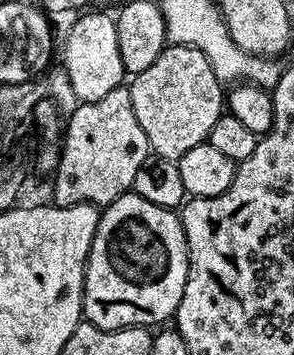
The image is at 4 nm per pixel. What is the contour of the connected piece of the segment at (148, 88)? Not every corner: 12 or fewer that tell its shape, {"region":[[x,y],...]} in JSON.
{"region":[[167,44],[128,88],[155,157],[209,138],[224,85],[196,47]]}

